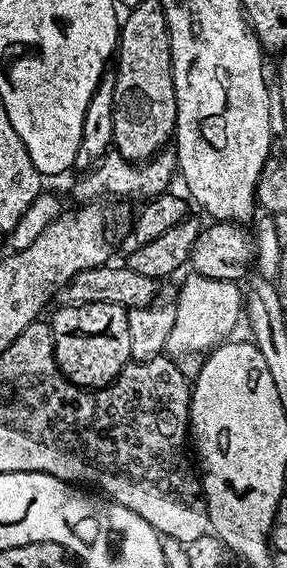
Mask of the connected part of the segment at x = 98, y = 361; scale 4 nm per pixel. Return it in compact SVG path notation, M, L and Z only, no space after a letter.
M78 304L77 306L60 306L57 314L50 318L52 335L54 336L54 352L56 363L61 372L75 386L99 388L108 386L122 372L122 368L132 361L130 352L130 324L128 310L118 304Z

